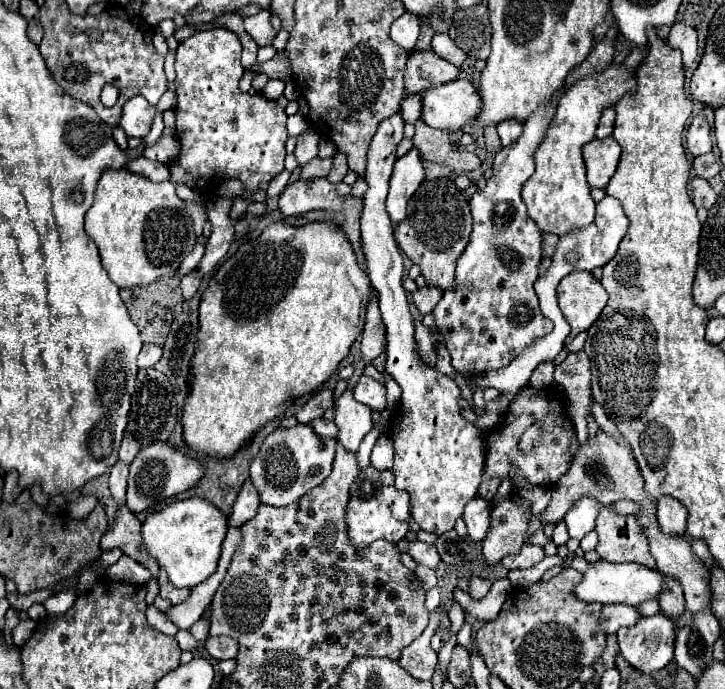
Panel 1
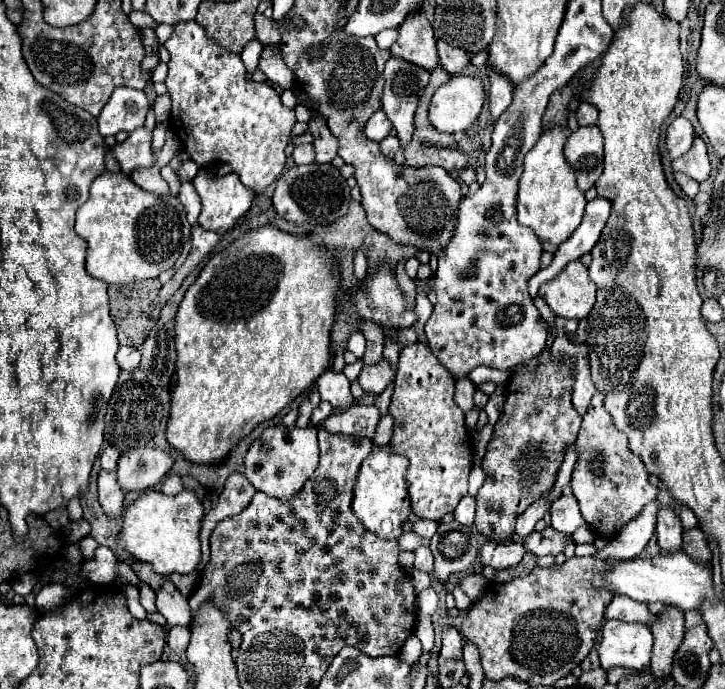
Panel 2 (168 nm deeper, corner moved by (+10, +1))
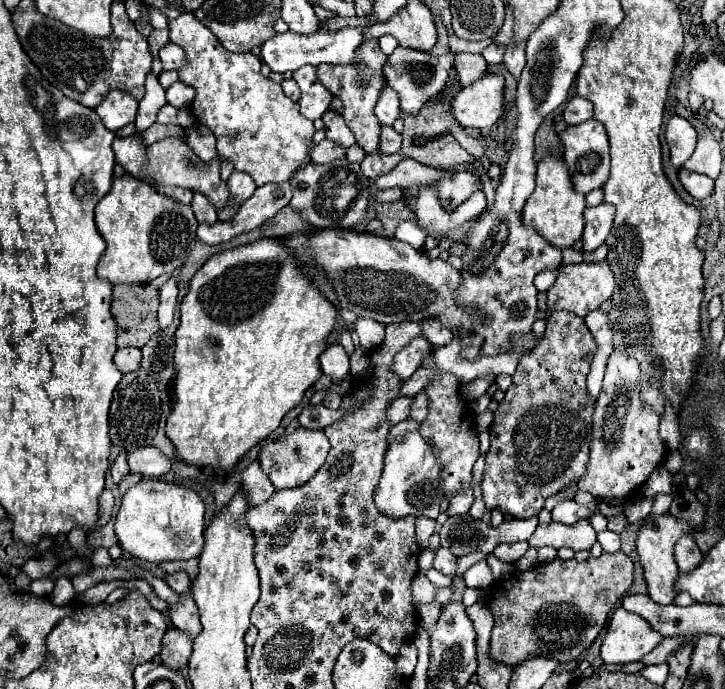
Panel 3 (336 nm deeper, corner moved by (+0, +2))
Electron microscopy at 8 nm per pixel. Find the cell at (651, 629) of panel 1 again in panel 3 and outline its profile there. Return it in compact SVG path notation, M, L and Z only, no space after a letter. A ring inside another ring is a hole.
M616 608L610 618L600 656L604 664L638 662L660 644L660 638L660 632L640 616L630 614L624 608Z

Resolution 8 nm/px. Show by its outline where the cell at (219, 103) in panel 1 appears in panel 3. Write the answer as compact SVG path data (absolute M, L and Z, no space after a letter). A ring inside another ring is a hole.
M184 12L176 20L168 22L170 28L170 42L178 44L184 54L186 62L178 70L180 82L194 88L196 96L192 100L192 114L198 120L198 124L206 126L218 142L218 154L228 158L236 170L246 172L254 178L254 182L260 184L280 184L292 178L292 174L306 162L308 152L312 148L312 136L314 136L314 124L312 120L304 118L300 114L300 108L296 102L292 102L284 92L282 86L272 82L262 74L260 58L252 52L246 54L234 54L228 52L216 36L200 22L194 14Z

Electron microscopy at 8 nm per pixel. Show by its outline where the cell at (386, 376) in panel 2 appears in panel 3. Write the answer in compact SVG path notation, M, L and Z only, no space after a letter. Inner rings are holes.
M414 338L408 346L404 346L396 356L394 356L394 362L390 366L390 372L394 372L400 380L408 380L416 368L420 366L420 360L424 354L428 354L430 350L430 344L428 340L424 338Z

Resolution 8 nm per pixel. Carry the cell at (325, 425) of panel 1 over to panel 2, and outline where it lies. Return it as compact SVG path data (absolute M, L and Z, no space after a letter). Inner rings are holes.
M354 405L346 409L344 413L330 415L326 421L322 421L322 427L330 429L330 433L362 435L362 437L372 439L380 417L382 413L374 405Z

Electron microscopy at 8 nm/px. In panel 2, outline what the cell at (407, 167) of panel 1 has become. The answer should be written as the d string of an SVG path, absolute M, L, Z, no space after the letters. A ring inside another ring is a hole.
M390 57L386 61L386 67L384 67L382 111L390 117L394 129L398 131L398 139L400 139L402 147L406 147L406 143L412 137L412 131L414 131L414 113L416 113L416 107L420 103L420 95L424 93L428 81L430 81L430 71L426 71L426 69L422 69L418 65L412 65L408 61L404 61L404 59L398 59L398 57Z

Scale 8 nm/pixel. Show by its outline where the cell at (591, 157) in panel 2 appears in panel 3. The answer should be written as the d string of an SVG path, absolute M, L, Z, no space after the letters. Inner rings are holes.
M586 120L578 126L568 126L560 134L560 140L564 142L564 162L570 168L576 190L588 194L596 188L602 188L610 172L610 154L608 154L610 146L608 146L608 136L604 126L598 120Z

